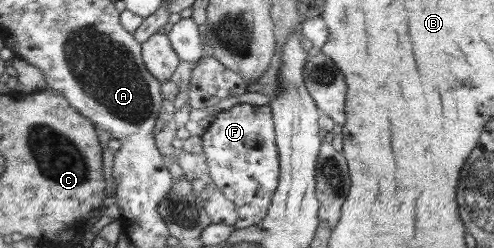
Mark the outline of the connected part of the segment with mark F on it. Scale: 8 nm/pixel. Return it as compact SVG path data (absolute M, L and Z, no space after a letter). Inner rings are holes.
M235 104L214 116L215 120L200 136L202 154L211 180L219 192L235 206L237 221L233 228L247 230L266 217L281 172L270 108L267 105Z

